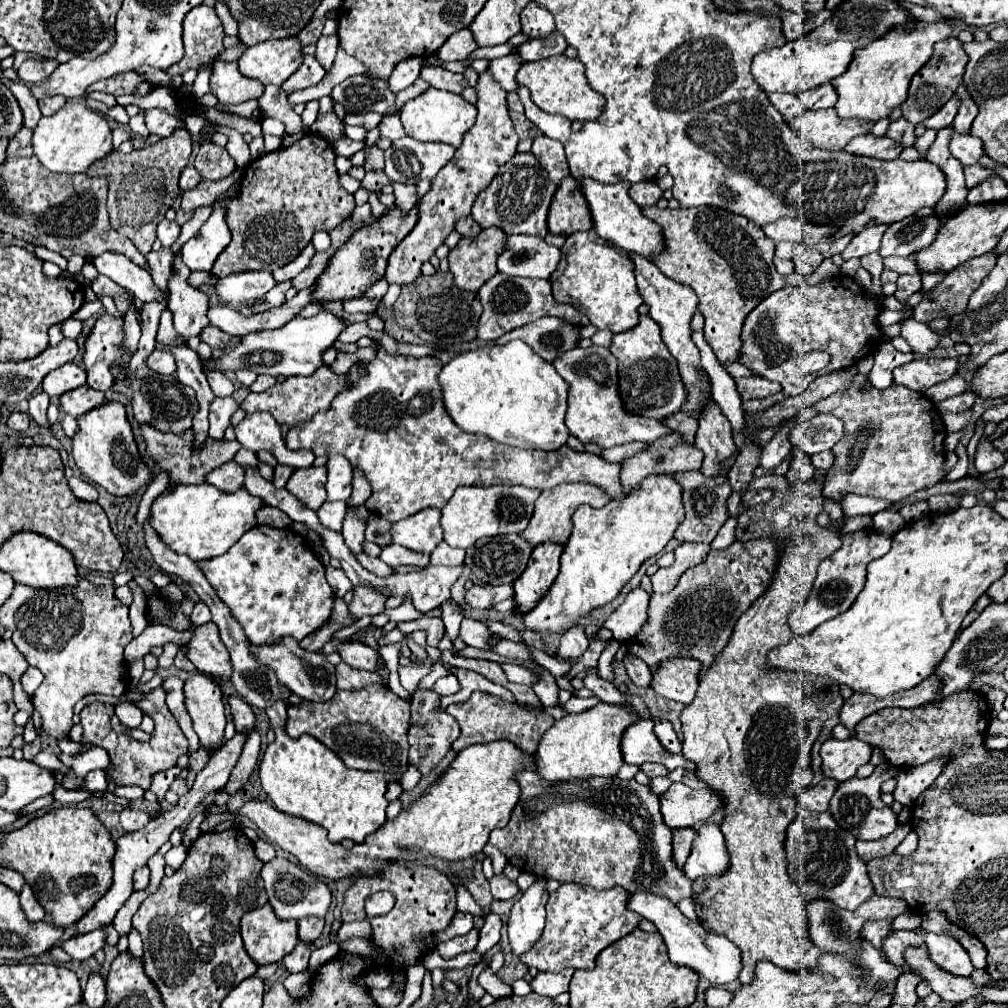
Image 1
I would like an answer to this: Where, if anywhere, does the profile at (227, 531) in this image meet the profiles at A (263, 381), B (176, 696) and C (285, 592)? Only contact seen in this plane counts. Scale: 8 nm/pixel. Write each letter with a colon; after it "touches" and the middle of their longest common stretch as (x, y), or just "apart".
A: apart
B: apart
C: touches (234, 542)

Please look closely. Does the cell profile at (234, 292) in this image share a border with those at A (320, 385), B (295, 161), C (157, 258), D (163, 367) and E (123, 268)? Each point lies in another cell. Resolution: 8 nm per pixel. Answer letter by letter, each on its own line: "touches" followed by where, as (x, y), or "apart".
A: apart
B: touches (245, 271)
C: apart
D: apart
E: apart

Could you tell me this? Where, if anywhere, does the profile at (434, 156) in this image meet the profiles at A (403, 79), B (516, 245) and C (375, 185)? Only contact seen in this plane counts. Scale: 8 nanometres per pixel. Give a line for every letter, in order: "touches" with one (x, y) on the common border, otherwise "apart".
A: apart
B: apart
C: touches (387, 176)

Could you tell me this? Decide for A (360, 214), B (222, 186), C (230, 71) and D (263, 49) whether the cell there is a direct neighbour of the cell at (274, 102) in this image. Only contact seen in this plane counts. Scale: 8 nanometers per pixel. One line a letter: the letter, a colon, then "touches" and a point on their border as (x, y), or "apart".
A: apart
B: apart
C: touches (262, 92)
D: touches (272, 85)

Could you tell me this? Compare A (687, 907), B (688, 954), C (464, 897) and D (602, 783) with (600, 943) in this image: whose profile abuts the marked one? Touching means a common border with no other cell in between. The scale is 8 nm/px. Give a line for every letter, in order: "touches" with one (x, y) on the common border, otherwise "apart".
A: apart
B: touches (632, 910)
C: apart
D: touches (597, 888)

